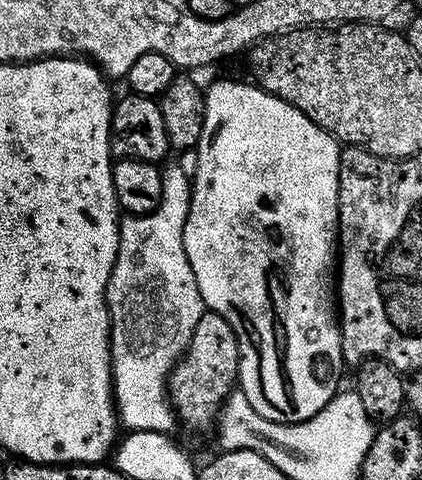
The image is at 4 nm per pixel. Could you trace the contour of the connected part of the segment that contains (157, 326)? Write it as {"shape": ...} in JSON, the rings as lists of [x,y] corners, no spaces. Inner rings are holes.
{"shape":[[[178,164],[167,166],[162,170],[162,200],[158,208],[149,214],[134,214],[121,221],[118,252],[106,288],[108,314],[112,318],[112,393],[119,421],[123,425],[125,422],[129,431],[168,432],[172,425],[177,425],[178,419],[168,396],[166,379],[188,347],[198,320],[206,312],[204,301],[198,292],[198,280],[194,280],[194,268],[190,268],[184,247],[184,229],[186,216],[190,212],[192,183]]]}

